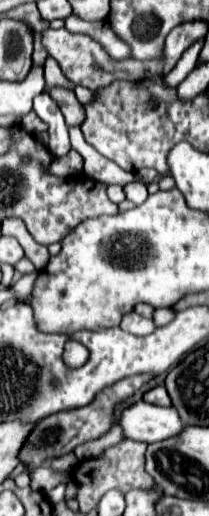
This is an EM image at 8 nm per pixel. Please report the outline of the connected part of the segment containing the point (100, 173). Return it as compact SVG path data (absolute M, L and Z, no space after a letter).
M74 126L74 128L68 128L70 132L70 142L72 142L72 148L76 152L80 152L80 156L84 158L84 174L98 180L98 182L104 182L104 184L118 184L118 186L126 186L128 182L142 182L138 178L138 174L134 172L124 172L118 164L114 164L112 160L104 158L102 154L98 154L82 136L82 130L80 126Z

